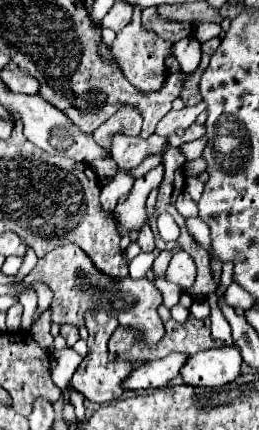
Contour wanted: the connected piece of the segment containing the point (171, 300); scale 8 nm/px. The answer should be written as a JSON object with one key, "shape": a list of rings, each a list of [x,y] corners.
{"shape":[[[160,275],[160,277],[156,277],[156,287],[162,291],[162,295],[164,295],[164,305],[168,307],[168,309],[172,309],[176,303],[178,303],[178,299],[180,299],[180,295],[182,295],[182,289],[178,287],[178,285],[172,285],[172,283],[168,283],[166,279],[164,279],[164,275]]]}

